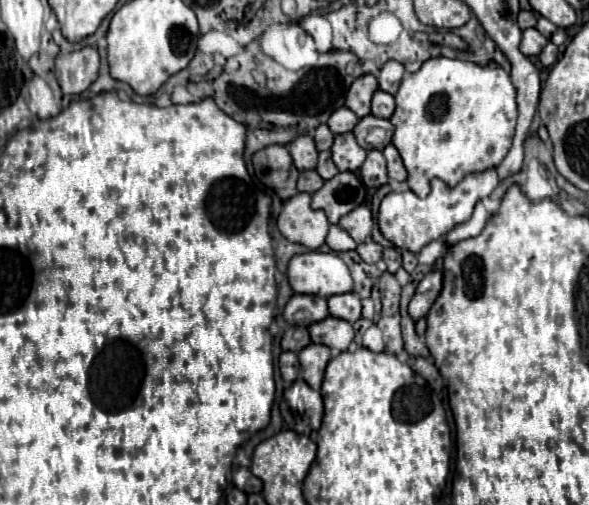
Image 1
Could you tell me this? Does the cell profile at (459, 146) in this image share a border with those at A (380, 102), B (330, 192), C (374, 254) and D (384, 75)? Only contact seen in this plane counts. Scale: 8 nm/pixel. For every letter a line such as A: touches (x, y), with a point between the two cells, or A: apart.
A: touches (395, 106)
B: apart
C: apart
D: touches (400, 83)

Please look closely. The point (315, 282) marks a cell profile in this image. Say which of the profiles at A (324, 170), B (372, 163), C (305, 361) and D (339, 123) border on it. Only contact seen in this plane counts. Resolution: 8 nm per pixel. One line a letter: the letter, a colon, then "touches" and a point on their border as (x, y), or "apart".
A: apart
B: apart
C: apart
D: apart

